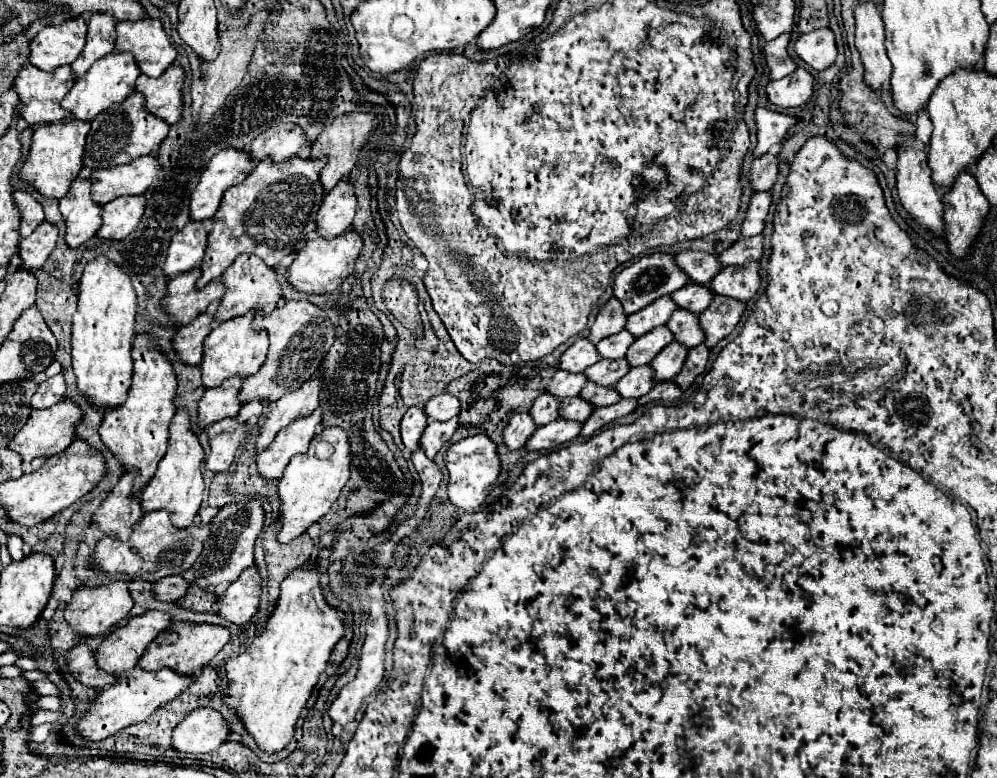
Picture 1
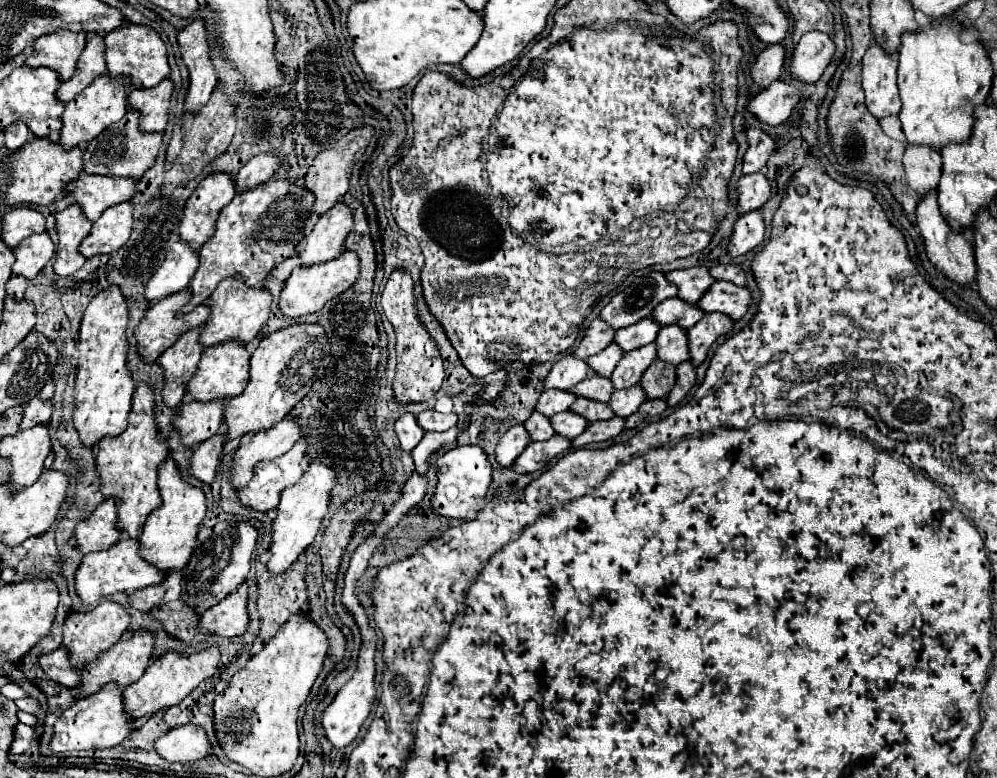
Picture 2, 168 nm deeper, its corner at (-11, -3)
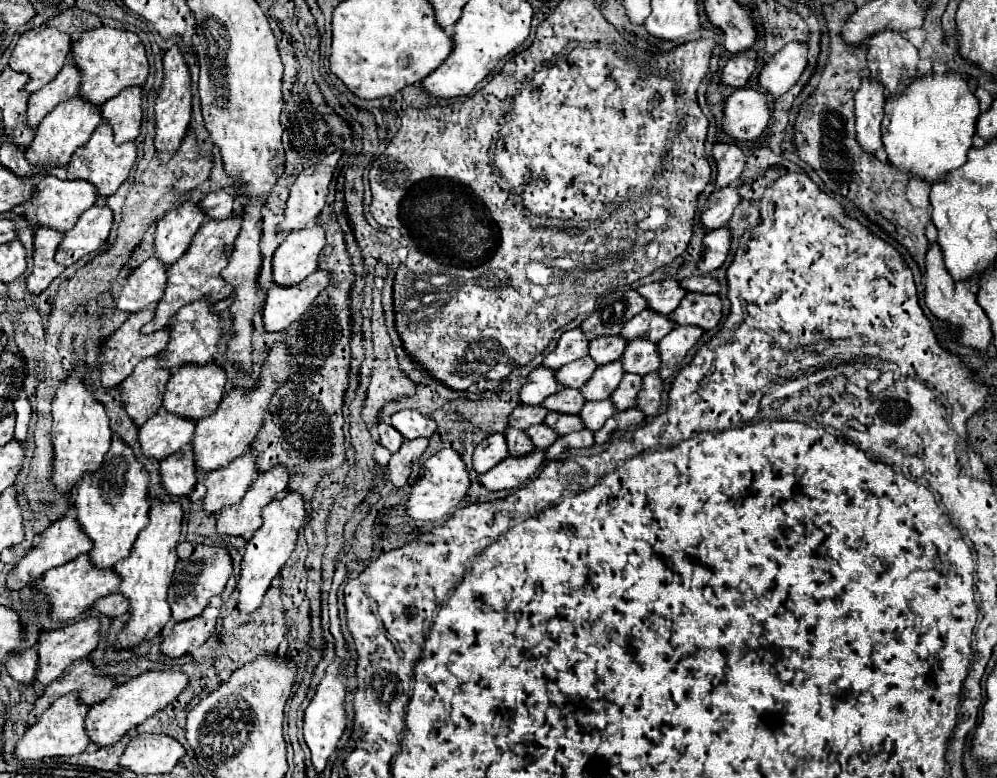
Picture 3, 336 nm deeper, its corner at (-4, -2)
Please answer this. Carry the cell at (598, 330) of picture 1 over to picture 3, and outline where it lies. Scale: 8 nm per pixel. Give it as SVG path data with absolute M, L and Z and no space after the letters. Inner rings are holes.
M579 328L567 330L567 332L561 334L557 348L543 358L541 366L559 370L561 366L565 366L569 362L583 358L587 352L589 352L589 340L585 338L585 334Z

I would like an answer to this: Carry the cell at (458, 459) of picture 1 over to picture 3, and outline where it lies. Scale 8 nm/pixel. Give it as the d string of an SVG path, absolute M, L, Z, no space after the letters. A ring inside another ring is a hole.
M445 448L423 464L423 476L411 486L411 494L405 504L405 514L413 520L445 522L463 502L467 488L469 488L469 474L465 470L461 456L455 450Z

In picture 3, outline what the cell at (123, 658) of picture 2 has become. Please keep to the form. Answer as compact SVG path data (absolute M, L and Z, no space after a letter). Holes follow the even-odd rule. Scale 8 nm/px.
M77 660L73 662L55 682L51 682L43 694L37 698L37 704L33 706L33 712L27 718L27 726L33 726L33 722L37 722L41 718L41 714L49 708L49 704L53 704L53 700L69 694L69 692L77 692L77 700L93 706L101 700L105 700L105 696L111 694L113 690L113 678L111 676L97 676L95 668L91 666L89 660Z

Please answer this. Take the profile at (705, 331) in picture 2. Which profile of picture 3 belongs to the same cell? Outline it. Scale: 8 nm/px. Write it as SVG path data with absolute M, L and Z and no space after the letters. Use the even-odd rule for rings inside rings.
M675 326L673 332L669 332L665 338L659 340L657 352L661 356L661 364L657 368L661 380L669 382L673 380L675 372L679 370L679 364L683 362L685 354L691 350L691 346L701 338L703 330L697 326Z

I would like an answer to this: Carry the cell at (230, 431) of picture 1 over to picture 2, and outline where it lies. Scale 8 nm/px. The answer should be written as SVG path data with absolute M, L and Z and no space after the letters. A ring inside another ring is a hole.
M212 435L208 441L196 445L190 463L190 475L198 477L204 483L212 483L218 473L224 443L226 443L224 435Z

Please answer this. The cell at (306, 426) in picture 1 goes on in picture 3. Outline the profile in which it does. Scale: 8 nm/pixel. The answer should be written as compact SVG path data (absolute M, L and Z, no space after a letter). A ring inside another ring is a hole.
M277 466L253 480L243 500L235 506L223 508L217 514L217 534L219 536L241 536L249 540L253 532L261 526L261 510L269 500L275 500L287 488L289 474L283 466Z

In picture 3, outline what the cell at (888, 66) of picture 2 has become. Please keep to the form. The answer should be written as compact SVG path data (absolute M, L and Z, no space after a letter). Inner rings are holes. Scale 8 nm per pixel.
M865 76L859 92L855 94L855 114L857 114L855 132L857 142L861 142L861 150L873 156L883 146L881 142L883 106L885 106L885 92L881 84Z

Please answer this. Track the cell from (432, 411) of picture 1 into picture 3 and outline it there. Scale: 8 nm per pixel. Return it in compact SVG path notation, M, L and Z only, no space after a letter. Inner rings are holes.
M401 410L391 416L391 426L405 438L431 438L435 432L435 420L429 416L423 416L417 410Z

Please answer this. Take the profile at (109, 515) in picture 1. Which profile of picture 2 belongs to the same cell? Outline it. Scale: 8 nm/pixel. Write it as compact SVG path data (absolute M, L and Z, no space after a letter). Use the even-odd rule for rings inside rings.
M104 499L104 503L100 503L96 511L76 527L74 537L82 553L106 551L116 545L122 537L120 529L116 529L116 501Z

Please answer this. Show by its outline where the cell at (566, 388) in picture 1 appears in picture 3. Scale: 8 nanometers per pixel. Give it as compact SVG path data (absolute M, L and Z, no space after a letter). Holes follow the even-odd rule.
M517 406L511 412L511 416L507 420L507 426L517 428L517 430L525 430L529 426L541 424L545 414L547 414L547 410L543 406Z

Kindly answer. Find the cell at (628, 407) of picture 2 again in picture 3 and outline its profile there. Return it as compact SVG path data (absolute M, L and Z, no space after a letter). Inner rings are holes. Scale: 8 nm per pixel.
M601 400L601 402L587 402L579 416L581 416L581 422L585 424L585 428L589 428L591 432L597 432L605 420L609 416L613 416L617 412L617 408L613 408L613 402L611 400Z

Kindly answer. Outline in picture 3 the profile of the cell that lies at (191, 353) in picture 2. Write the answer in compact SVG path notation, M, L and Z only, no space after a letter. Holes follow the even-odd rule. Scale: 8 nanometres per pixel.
M157 356L141 360L135 366L135 372L119 386L121 404L135 426L145 424L161 408L171 372L159 368L157 362Z

